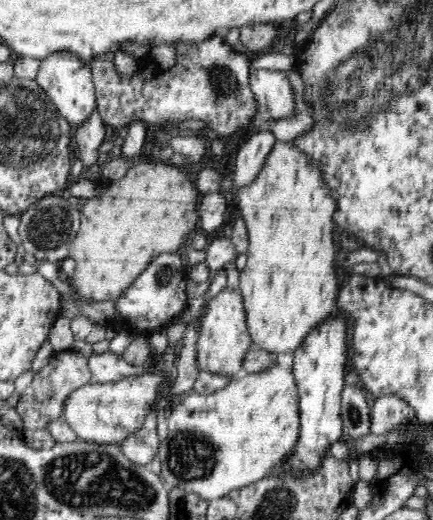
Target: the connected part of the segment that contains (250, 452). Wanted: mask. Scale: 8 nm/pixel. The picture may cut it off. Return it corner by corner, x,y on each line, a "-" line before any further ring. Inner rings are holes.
280,366
262,372
243,373
209,395
195,391
179,399
167,411
168,434
157,448
161,477
166,488
181,488
204,500
229,496
233,491
262,480
271,468
291,453
299,437
299,396
293,370

